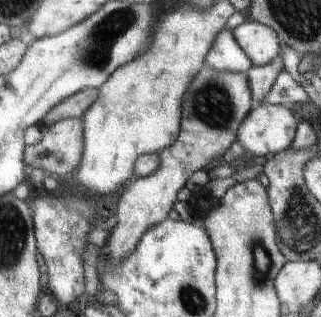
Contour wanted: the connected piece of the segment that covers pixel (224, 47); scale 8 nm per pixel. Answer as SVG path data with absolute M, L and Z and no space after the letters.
M226 28L218 33L218 37L206 57L206 64L211 65L217 71L232 71L233 73L246 73L252 66L249 57L237 45L231 30Z

